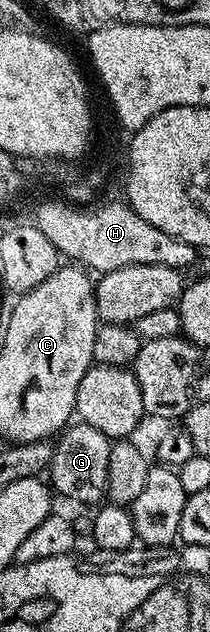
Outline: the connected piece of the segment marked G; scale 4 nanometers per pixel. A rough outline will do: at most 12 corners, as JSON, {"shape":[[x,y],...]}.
{"shape":[[84,423],[56,438],[47,470],[69,501],[106,500],[110,438]]}

